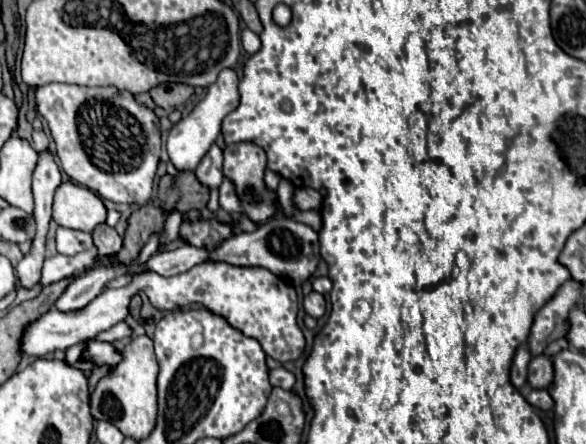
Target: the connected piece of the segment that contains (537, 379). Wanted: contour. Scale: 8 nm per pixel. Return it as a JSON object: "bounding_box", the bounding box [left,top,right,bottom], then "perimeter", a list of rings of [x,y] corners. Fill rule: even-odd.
{"bounding_box":[528,353,554,389],"perimeter":[[[544,353],[532,357],[530,367],[528,367],[528,383],[534,389],[546,389],[554,379],[554,365],[552,359]]]}

